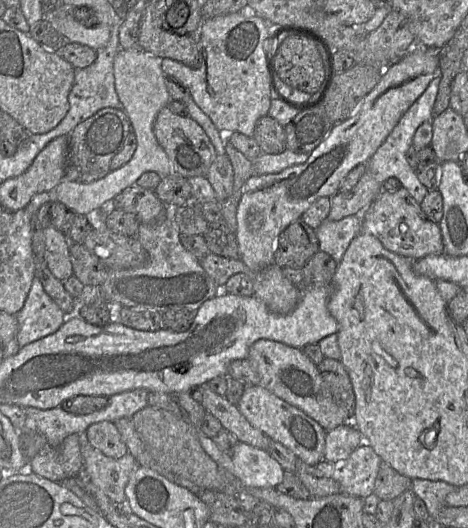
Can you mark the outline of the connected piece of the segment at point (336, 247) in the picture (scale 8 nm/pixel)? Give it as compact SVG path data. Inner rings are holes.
M349 215L338 221L327 218L315 229L319 249L328 253L337 264L343 258L351 241L362 231L361 217Z

